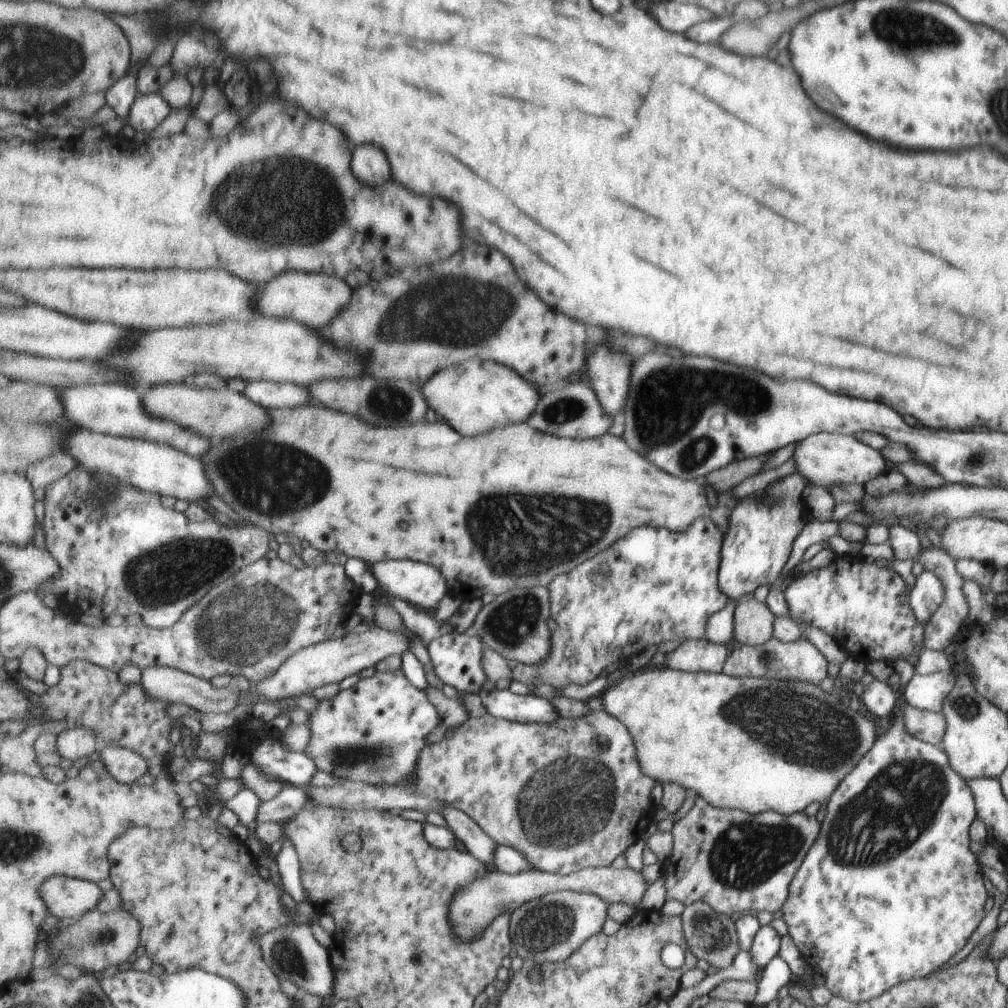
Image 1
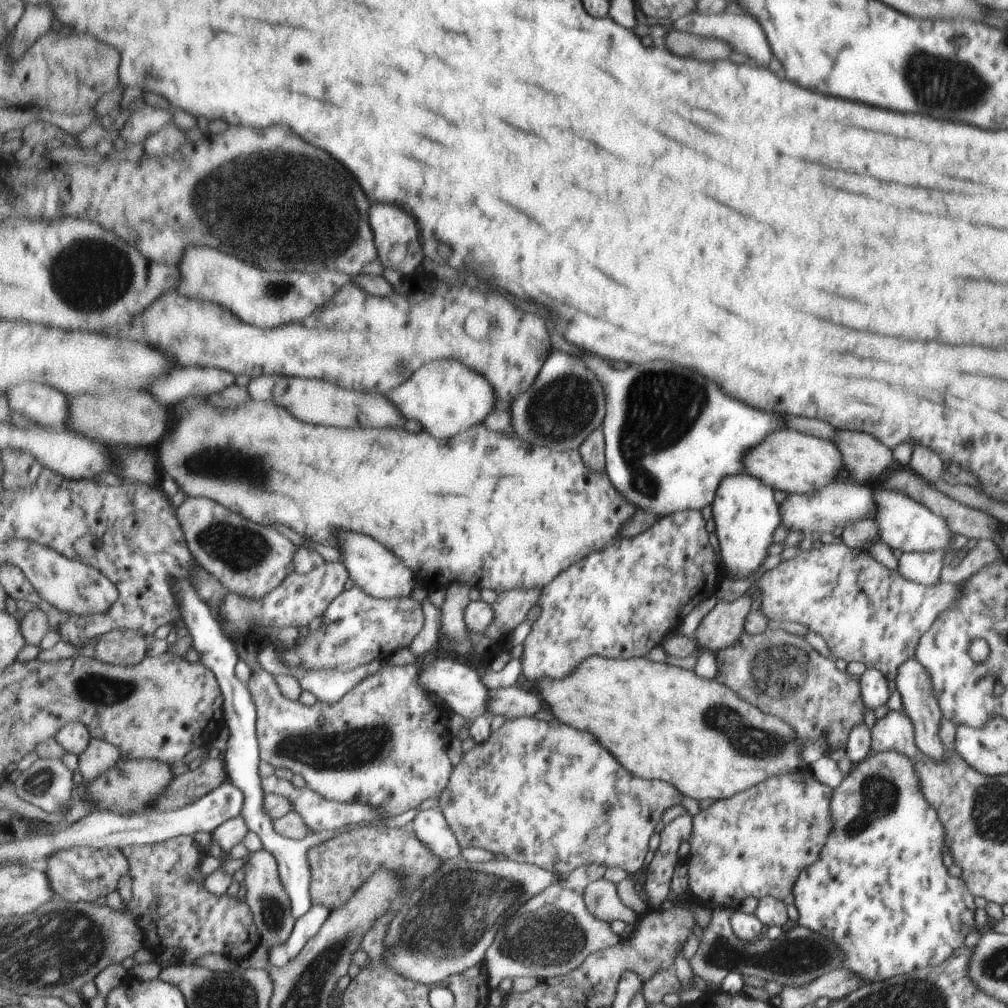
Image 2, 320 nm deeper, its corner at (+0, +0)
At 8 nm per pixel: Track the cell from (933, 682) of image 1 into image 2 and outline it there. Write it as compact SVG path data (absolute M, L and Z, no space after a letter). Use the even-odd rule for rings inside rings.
M904 710L890 711L875 722L871 730L871 750L872 753L894 751L913 762L916 760L920 752L915 743L914 727Z

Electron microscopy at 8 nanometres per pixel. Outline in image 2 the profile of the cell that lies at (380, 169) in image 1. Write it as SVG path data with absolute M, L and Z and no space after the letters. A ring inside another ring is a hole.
M374 204L370 223L371 228L375 232L376 244L378 244L376 255L381 259L383 266L402 274L416 272L416 268L418 268L420 264L422 265L424 258L426 258L416 218L414 218L412 214L396 208L396 206Z

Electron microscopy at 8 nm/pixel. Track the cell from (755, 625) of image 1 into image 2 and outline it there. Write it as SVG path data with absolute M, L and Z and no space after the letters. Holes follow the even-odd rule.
M743 595L733 602L718 600L692 634L701 650L723 650L742 636L746 630L747 616L757 603L752 597Z

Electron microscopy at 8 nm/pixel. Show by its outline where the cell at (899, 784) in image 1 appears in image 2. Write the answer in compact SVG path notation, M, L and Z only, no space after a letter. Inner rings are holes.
M894 751L871 753L842 779L840 786L836 787L835 796L831 799L830 813L833 814L834 826L826 844L822 847L819 860L811 864L812 868L808 867L808 872L804 872L804 876L799 876L800 884L795 884L796 892L793 892L793 895L799 912L797 920L799 925L835 940L847 958L843 967L863 976L865 984L907 975L921 968L934 967L964 946L967 936L974 929L974 910L976 910L974 898L964 881L950 878L946 872L941 852L942 845L946 845L946 829L939 820L937 810L927 803L926 797L920 790L919 775L913 761Z

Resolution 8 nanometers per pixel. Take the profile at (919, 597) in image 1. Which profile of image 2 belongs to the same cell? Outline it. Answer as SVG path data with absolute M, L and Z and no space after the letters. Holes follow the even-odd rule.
M942 549L928 552L903 552L897 571L901 572L904 577L908 577L908 580L934 585L940 581L945 554L946 552Z

